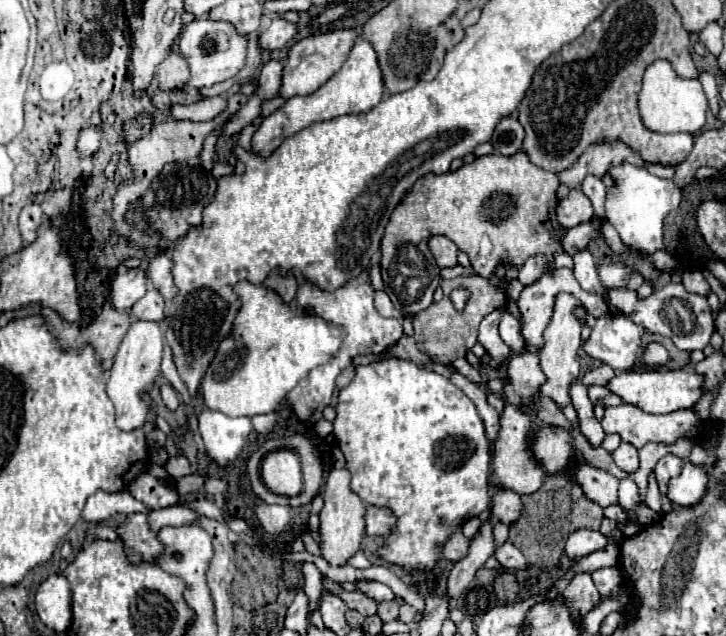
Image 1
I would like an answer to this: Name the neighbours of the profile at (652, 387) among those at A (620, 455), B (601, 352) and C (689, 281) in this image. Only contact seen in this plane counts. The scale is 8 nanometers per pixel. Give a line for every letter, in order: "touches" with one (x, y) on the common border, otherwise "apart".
A: apart
B: touches (625, 370)
C: apart

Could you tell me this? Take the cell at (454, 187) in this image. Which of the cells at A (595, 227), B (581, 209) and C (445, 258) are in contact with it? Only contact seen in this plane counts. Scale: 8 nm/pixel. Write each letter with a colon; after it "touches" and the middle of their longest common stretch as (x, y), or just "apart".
A: touches (562, 246)
B: touches (556, 215)
C: touches (445, 237)

